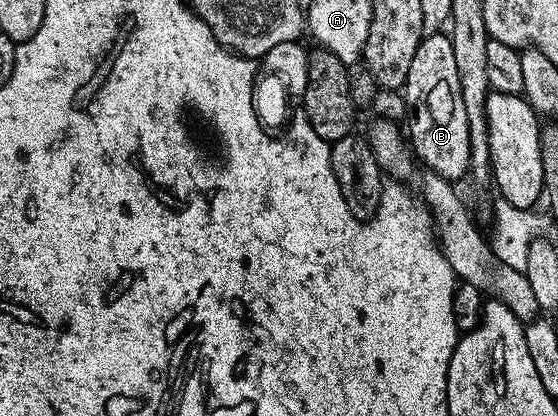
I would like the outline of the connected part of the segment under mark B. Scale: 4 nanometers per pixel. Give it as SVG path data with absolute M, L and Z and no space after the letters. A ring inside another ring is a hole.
M445 32L423 37L420 47L416 47L412 67L408 67L405 93L406 109L410 112L408 141L413 156L418 156L427 165L425 168L429 172L440 175L451 183L458 183L465 173L467 176L470 169L468 115L464 111L464 99L460 99L460 75L456 75L452 43Z

